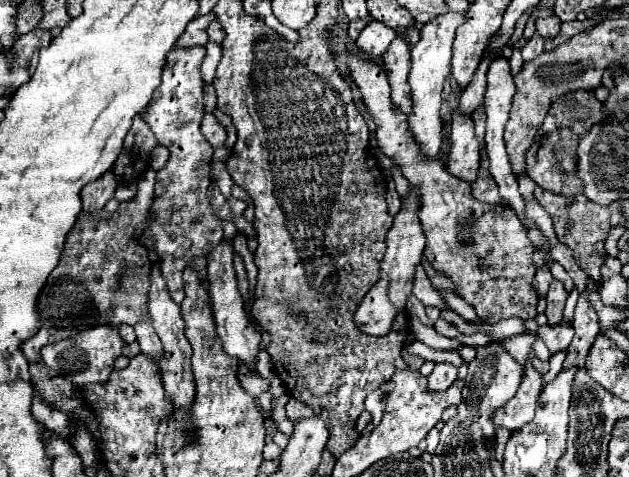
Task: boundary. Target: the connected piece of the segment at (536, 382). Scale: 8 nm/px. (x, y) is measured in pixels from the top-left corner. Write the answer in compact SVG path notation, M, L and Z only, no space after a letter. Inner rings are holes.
M531 349L529 361L525 365L525 377L523 377L519 391L503 407L495 409L495 417L491 417L491 421L497 425L497 429L507 427L509 431L515 431L533 419L537 399L539 399L539 393L543 387L543 377L541 377L541 373L535 371L535 367L531 363L533 359L535 359L535 351Z

